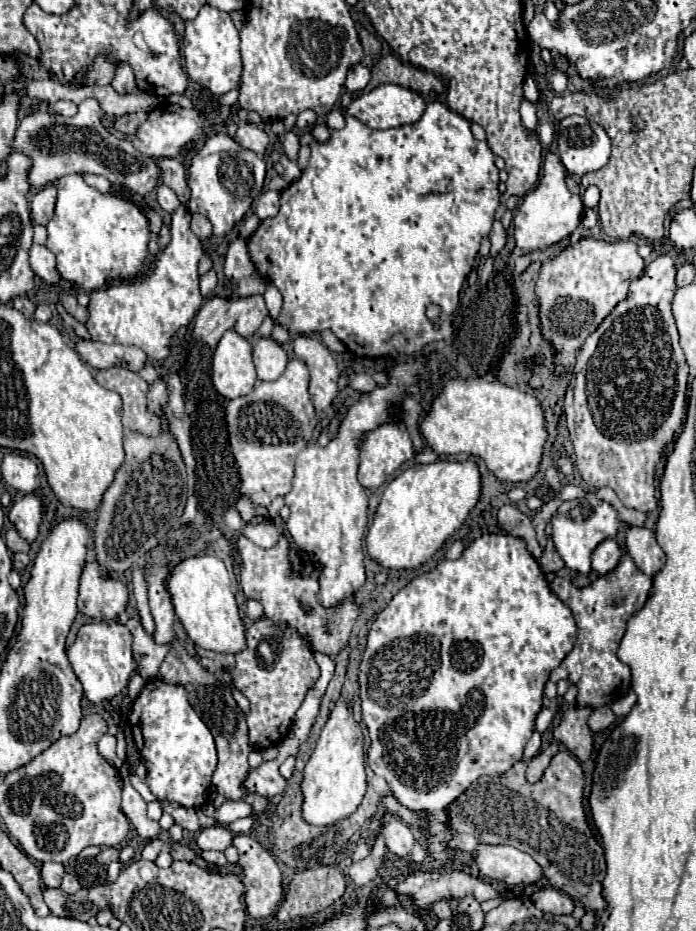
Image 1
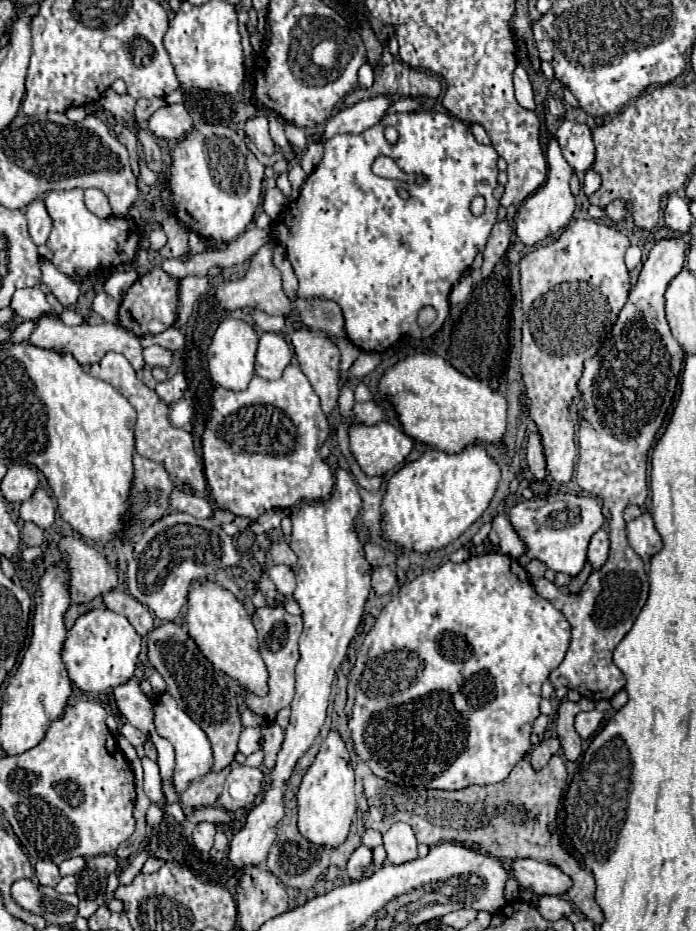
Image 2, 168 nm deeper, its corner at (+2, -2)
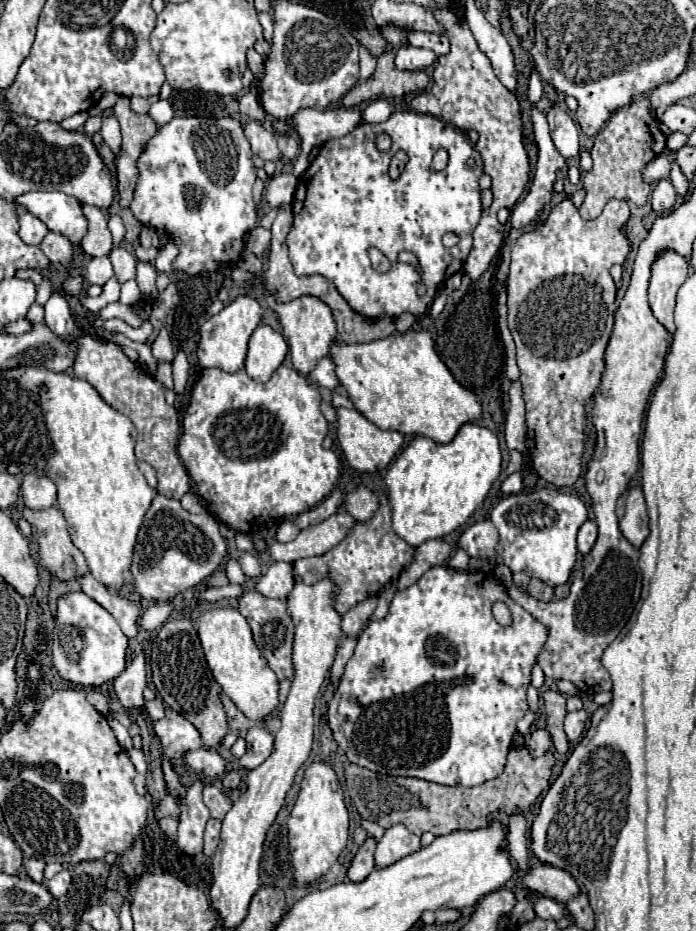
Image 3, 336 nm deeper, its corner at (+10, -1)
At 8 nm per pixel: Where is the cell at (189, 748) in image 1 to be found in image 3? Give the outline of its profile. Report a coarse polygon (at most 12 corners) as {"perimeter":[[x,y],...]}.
{"perimeter":[[170,707],[152,727],[162,755],[180,763],[202,747],[196,727]]}

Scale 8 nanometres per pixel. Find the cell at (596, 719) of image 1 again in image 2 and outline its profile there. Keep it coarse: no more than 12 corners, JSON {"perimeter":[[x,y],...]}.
{"perimeter":[[598,710],[580,712],[574,722],[582,740],[598,730],[604,714]]}

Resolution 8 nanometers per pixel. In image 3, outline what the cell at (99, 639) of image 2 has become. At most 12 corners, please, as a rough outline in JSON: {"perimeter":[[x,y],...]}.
{"perimeter":[[84,593],[58,601],[62,679],[100,687],[124,671],[128,637]]}

